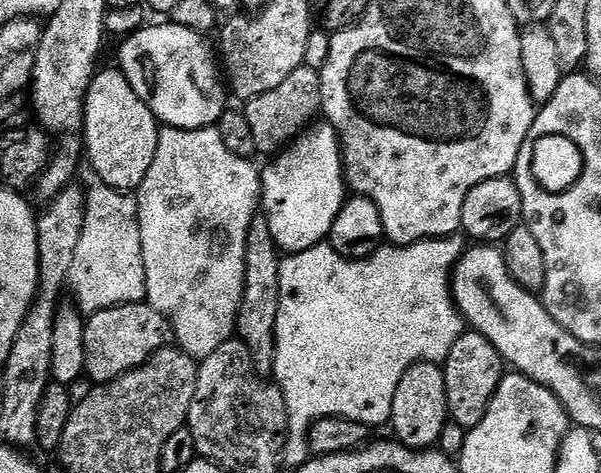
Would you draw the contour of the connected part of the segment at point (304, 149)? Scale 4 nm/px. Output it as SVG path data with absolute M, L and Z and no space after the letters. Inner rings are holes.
M316 122L307 130L300 132L291 143L287 145L275 158L269 159L268 165L263 165L260 173L260 204L262 205L262 215L268 220L270 226L270 234L274 234L274 242L281 253L291 254L293 252L301 252L302 250L310 250L315 244L325 243L330 234L330 230L334 226L334 218L338 218L338 210L344 205L346 199L346 185L344 182L344 161L340 159L340 139L336 136L334 126L327 122Z

